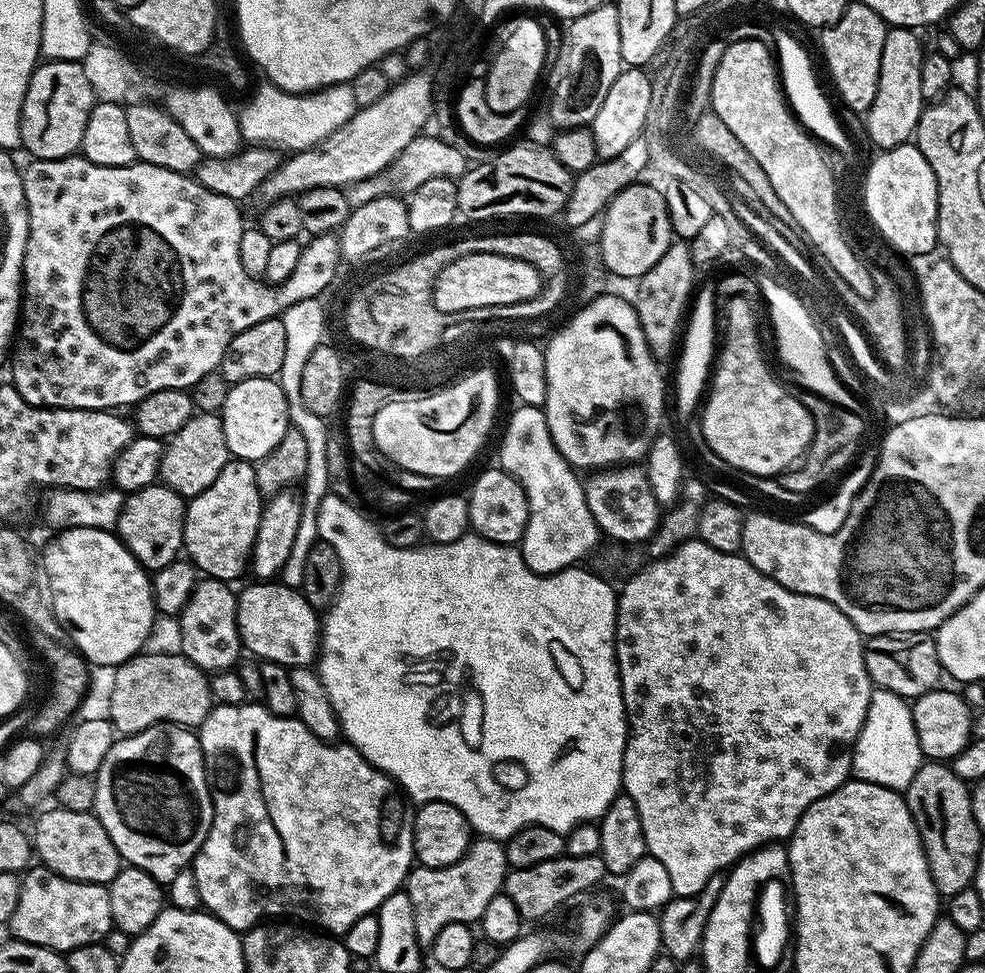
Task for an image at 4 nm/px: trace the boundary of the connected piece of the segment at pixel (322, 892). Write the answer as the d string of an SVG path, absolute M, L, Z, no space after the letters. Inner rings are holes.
M245 702L242 704L216 704L212 713L202 723L198 729L200 737L200 749L204 755L204 769L206 770L206 778L208 779L208 789L212 795L212 825L206 834L204 844L198 850L195 860L190 865L190 871L196 880L197 894L200 895L200 903L213 916L217 916L223 924L235 928L237 930L247 930L255 928L265 918L280 918L276 916L293 916L296 920L309 920L312 924L317 924L317 929L323 930L328 934L343 934L350 930L350 926L354 926L354 922L358 922L358 918L373 915L379 909L382 902L386 902L386 898L390 898L390 894L401 891L402 885L407 881L409 872L414 867L414 853L412 850L412 821L409 805L406 803L406 796L398 787L392 777L387 776L385 772L379 772L374 765L357 748L352 747L347 742L329 742L320 740L307 728L301 720L290 716L275 716L270 709L264 707L260 702Z

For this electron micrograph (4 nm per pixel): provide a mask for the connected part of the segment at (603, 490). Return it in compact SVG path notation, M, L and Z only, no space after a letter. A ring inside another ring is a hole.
M626 464L623 466L617 466L614 468L602 468L591 473L592 477L587 477L584 480L584 493L586 494L586 506L590 506L590 514L594 514L594 522L600 527L601 533L605 537L608 536L612 540L621 540L624 544L640 544L643 545L647 540L656 533L656 527L660 525L660 517L662 515L662 505L659 504L654 498L654 490L650 490L650 478L646 478L643 467L636 464Z

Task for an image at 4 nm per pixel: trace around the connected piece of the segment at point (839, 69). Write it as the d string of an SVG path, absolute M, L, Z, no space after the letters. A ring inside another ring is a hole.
M849 2L842 18L819 33L820 48L828 63L828 72L836 83L840 100L852 112L863 114L874 102L878 90L878 66L882 62L882 42L886 42L889 25L863 2Z

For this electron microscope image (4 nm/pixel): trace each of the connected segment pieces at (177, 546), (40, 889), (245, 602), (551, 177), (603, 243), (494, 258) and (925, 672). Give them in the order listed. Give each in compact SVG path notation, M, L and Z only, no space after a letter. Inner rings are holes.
M163 482L146 486L137 492L127 493L124 497L122 514L114 529L120 541L134 554L134 558L149 573L170 566L181 555L184 546L184 509L185 497L170 490Z
M32 866L23 873L20 882L18 906L10 921L10 929L17 941L22 944L37 944L50 948L61 954L68 953L72 948L83 944L95 944L103 941L104 935L114 927L110 914L110 898L108 889L102 884L87 884L70 878L62 878L58 873L51 872L43 866Z
M251 582L239 589L236 617L240 643L257 661L269 660L283 668L306 668L317 659L320 650L321 617L306 602L304 593L283 582Z
M516 144L513 146L513 148L508 148L508 149L507 148L508 147L505 147L503 150L500 150L500 151L505 150L505 152L500 152L497 154L497 156L492 156L489 158L489 160L482 161L481 164L473 163L471 165L471 167L469 167L468 171L466 173L464 173L463 176L460 177L460 179L457 183L457 186L456 186L456 189L458 190L458 212L459 212L459 215L461 217L465 216L465 218L468 220L496 220L499 218L499 216L552 216L555 214L555 212L556 212L556 215L563 213L564 207L566 206L566 202L568 201L568 199L570 198L570 194L572 193L572 182L573 182L574 176L573 176L573 173L570 172L566 168L566 166L564 166L562 164L562 162L559 161L559 159L556 157L555 153L553 152L553 149L548 146L546 146L546 148L543 148L543 146L540 144Z
M637 182L623 188L604 209L599 221L600 257L613 277L644 276L646 270L650 270L650 266L654 266L654 262L658 262L658 258L662 258L662 254L666 254L666 250L674 242L672 223L663 191L659 187L651 188L644 183Z
M471 252L450 262L446 270L438 274L436 284L432 288L432 302L445 314L458 314L471 308L521 304L541 295L540 283L540 272L534 266L530 266L530 262L522 262L518 258L502 254Z
M902 632L895 636L867 637L864 640L864 661L877 689L893 692L905 698L915 698L931 692L941 683L942 669L936 641L926 632Z

